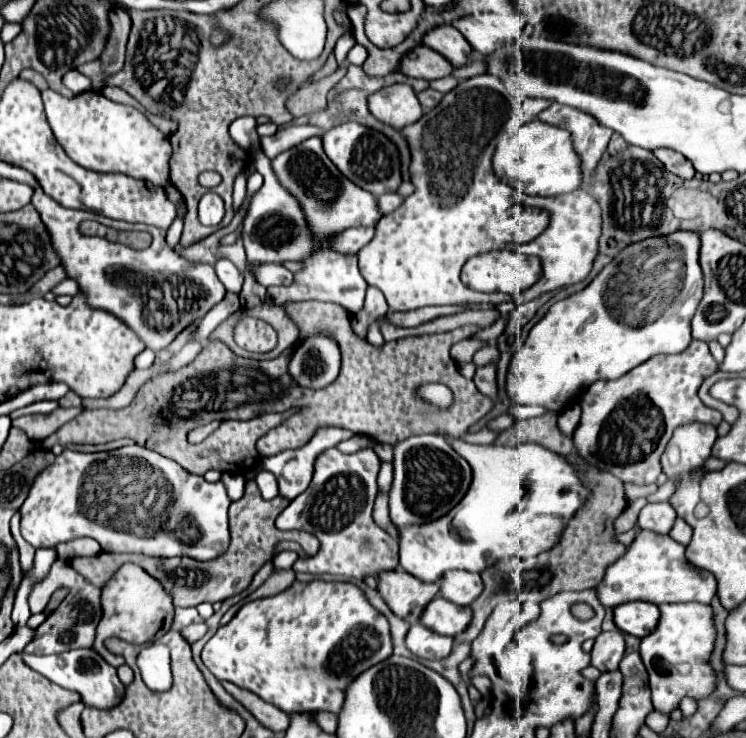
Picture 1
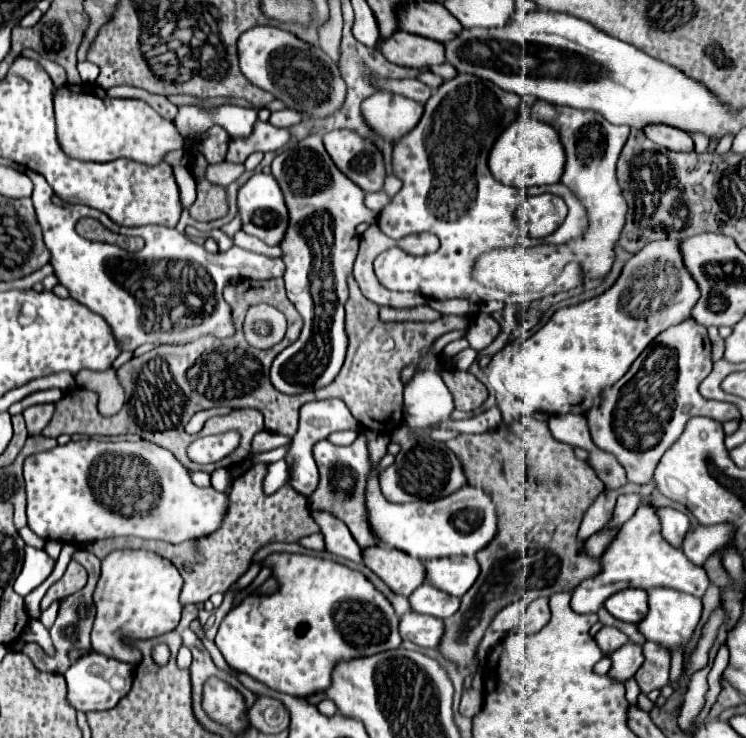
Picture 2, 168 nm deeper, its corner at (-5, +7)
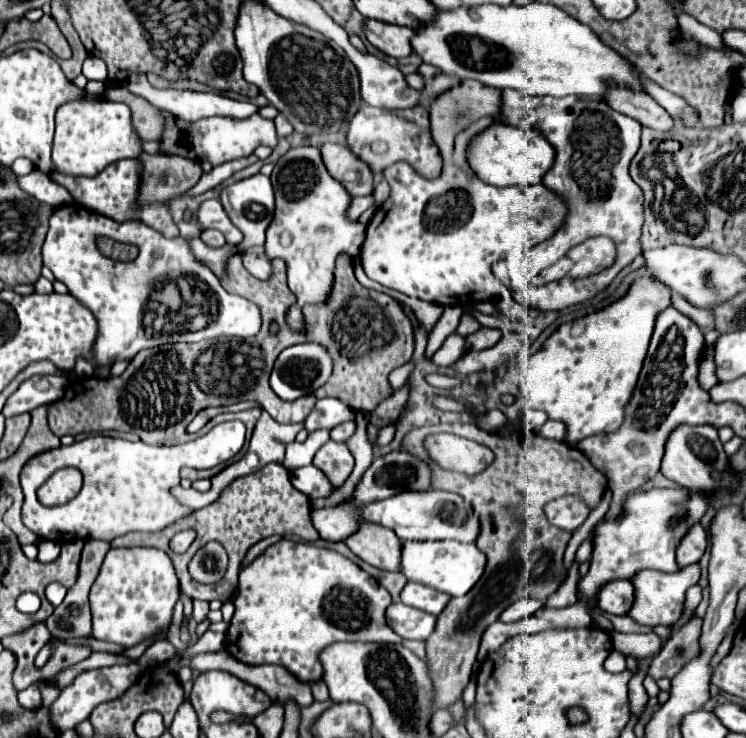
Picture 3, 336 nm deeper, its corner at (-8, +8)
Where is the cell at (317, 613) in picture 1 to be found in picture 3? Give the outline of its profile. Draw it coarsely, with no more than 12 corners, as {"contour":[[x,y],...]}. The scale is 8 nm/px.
{"contour":[[281,539],[241,569],[225,649],[303,683],[339,641],[401,643],[391,595]]}

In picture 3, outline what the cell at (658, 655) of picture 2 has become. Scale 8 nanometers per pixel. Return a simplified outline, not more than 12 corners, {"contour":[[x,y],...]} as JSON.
{"contour":[[701,617],[691,619],[651,659],[655,681],[699,653]]}

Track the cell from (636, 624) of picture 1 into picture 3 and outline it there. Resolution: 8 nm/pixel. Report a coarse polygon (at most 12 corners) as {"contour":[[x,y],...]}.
{"contour":[[631,581],[607,583],[597,607],[611,615],[627,615],[633,607]]}

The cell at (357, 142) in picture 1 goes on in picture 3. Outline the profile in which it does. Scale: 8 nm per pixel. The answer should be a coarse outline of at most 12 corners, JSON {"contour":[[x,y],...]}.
{"contour":[[347,145],[321,147],[327,171],[353,195],[373,193],[373,171]]}

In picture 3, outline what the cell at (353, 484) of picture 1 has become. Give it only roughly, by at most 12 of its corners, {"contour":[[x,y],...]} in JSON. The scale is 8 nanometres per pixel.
{"contour":[[327,441],[315,455],[331,485],[341,487],[355,467],[345,443]]}

